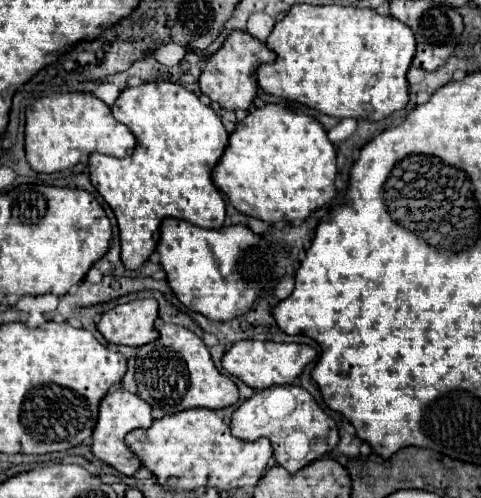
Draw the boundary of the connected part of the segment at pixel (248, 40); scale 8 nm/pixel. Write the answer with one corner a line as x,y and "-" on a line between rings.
234,30
226,42
222,44
222,48
208,56
202,64
202,74
200,74
200,90
202,94
206,94
212,102
218,102
224,110
248,110
248,106
252,104
258,84
256,84
256,70
262,64
270,64
276,60
276,54
266,48
264,42
256,40
254,36
250,36
248,32
242,30

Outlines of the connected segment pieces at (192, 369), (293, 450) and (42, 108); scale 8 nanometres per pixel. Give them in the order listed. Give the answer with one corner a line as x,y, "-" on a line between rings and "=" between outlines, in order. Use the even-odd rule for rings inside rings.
162,324
158,332
160,338
140,346
136,354
136,388
142,400
164,414
176,414
200,406
220,410
238,402
236,384
216,370
206,344
196,334
176,324
=
272,386
268,390
256,392
238,410
234,410
230,430
236,438
246,442
254,442
260,436
268,438
272,442
276,462
292,474
308,466
310,462
320,460
338,444
336,422
316,404
308,390
300,386
-
296,432
304,434
306,440
292,440
=
64,92
64,94
50,94
38,98
28,110
26,110
26,160
36,172
60,172
66,168
72,168
80,162
82,156
90,156
92,152
124,158
130,156
134,150
134,134
114,120
110,106
106,106
102,100
98,100
90,92

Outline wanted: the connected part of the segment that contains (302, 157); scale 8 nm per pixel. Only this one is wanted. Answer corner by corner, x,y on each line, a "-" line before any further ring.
266,104
264,108
248,112
248,116
236,124
236,130
230,134
230,142
220,162
212,170
212,182
228,196
230,204
238,212
270,224
306,220
316,208
324,206
336,196
334,178
336,150
328,140
322,124
304,112
286,108
284,104

